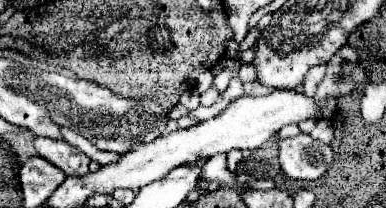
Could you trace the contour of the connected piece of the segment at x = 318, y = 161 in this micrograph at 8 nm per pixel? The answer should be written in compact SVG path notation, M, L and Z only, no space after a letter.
M309 134L279 140L281 170L293 180L317 180L327 172L333 162L331 146Z

